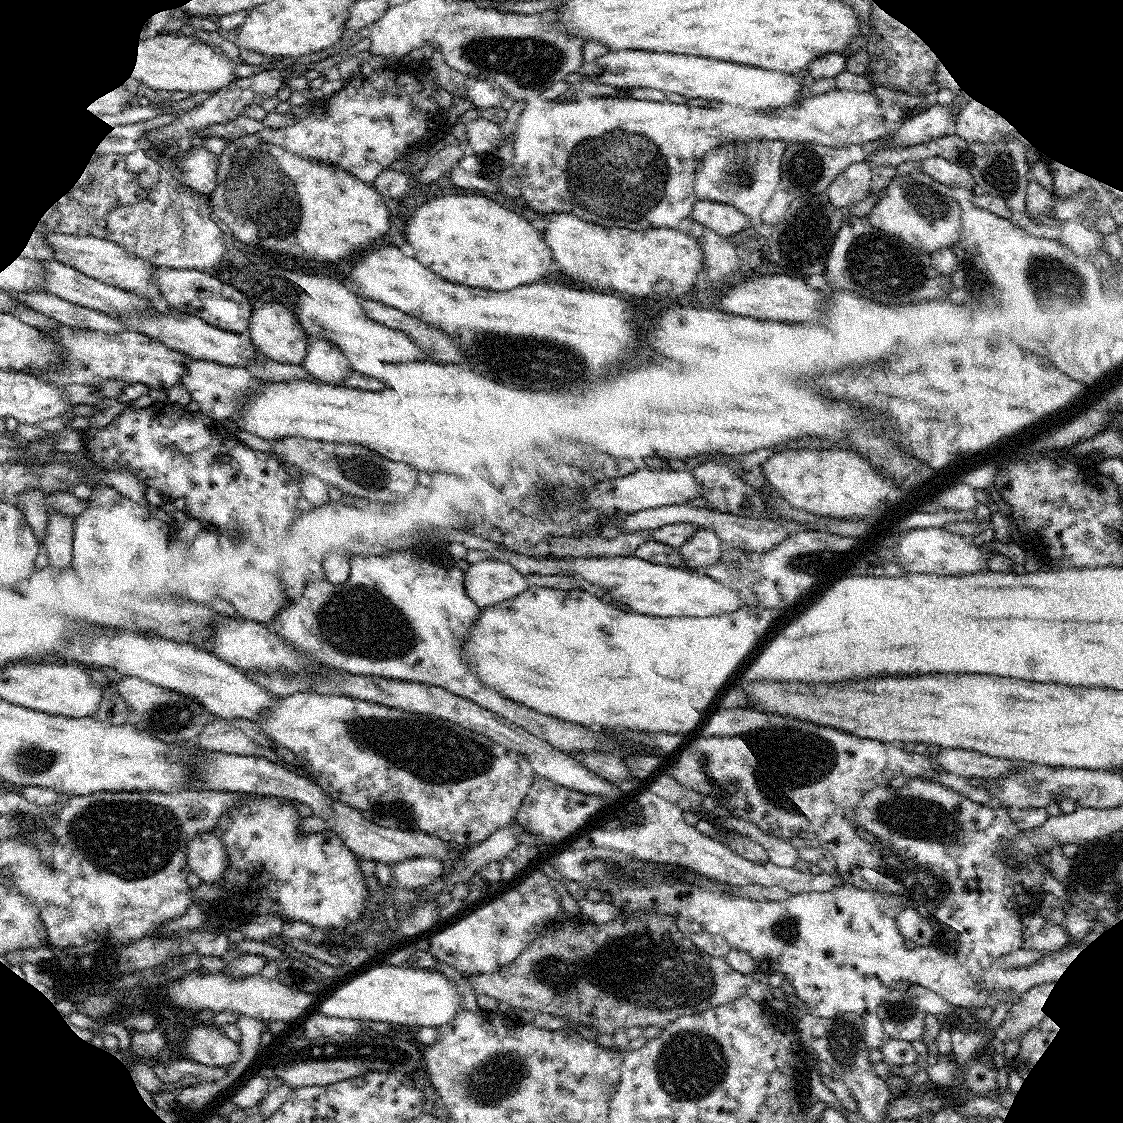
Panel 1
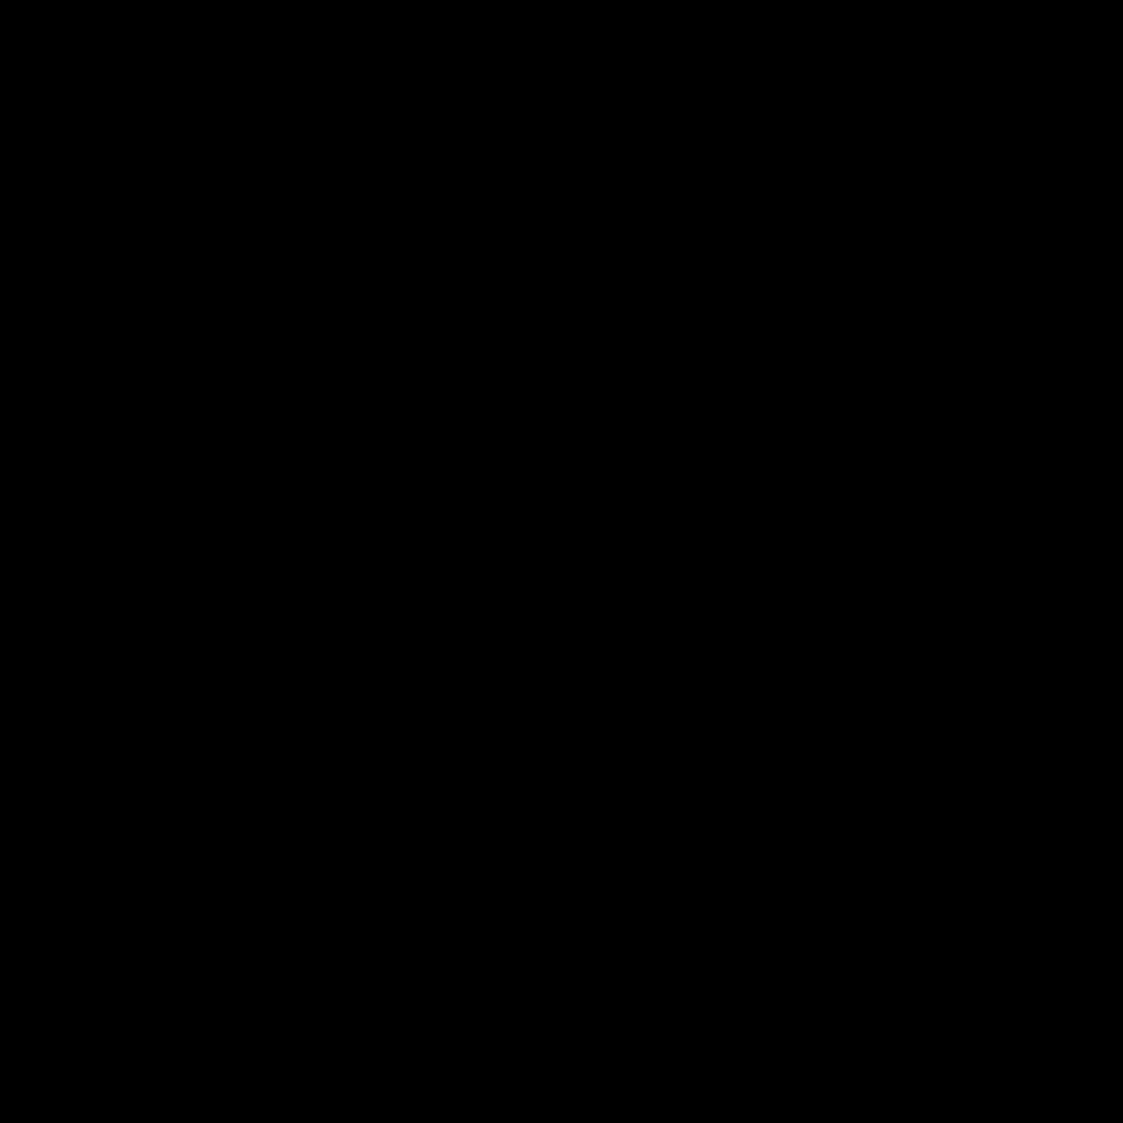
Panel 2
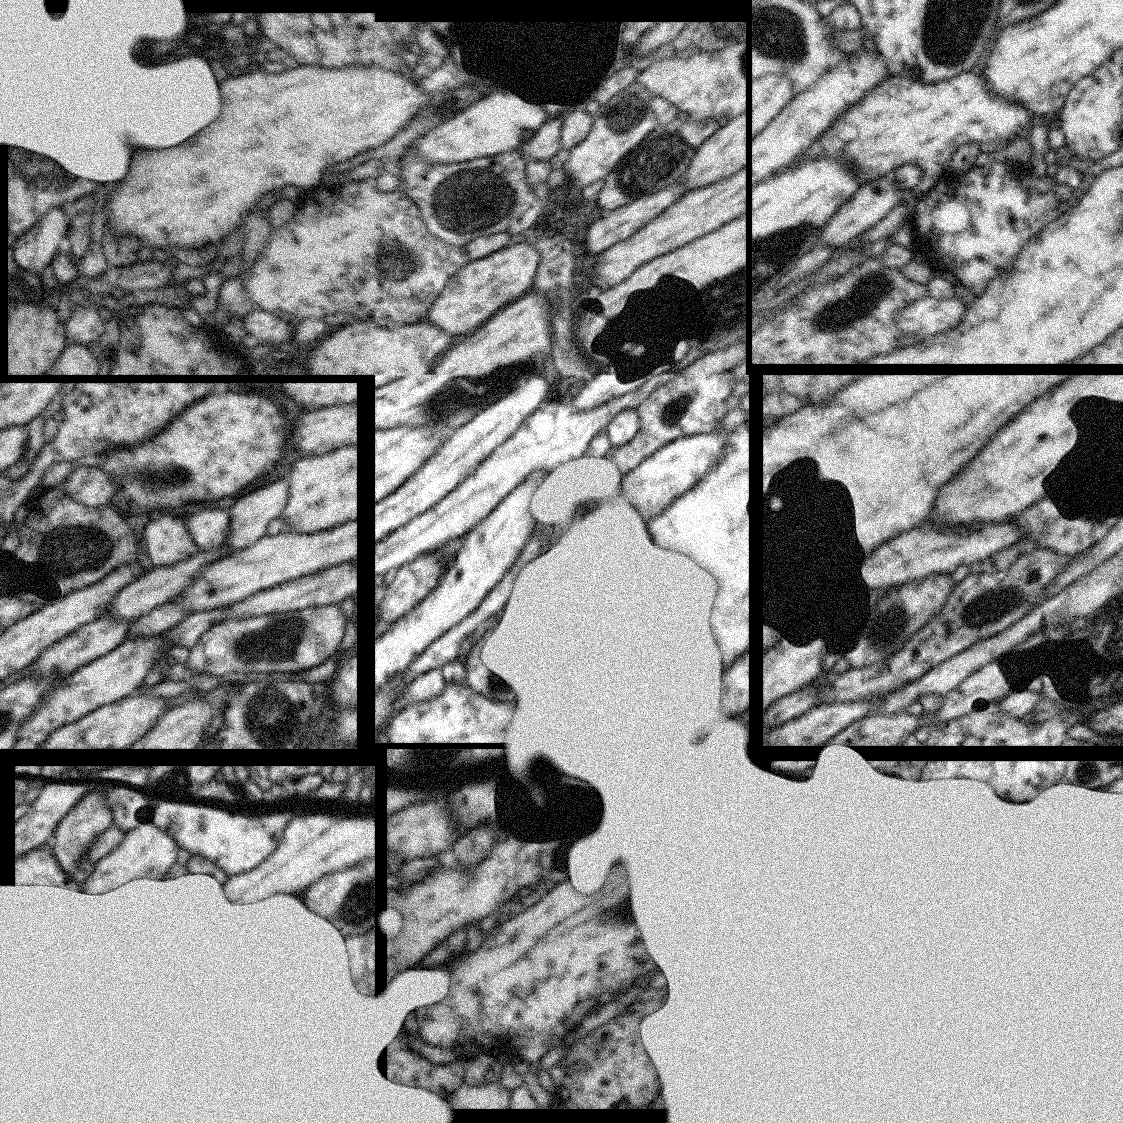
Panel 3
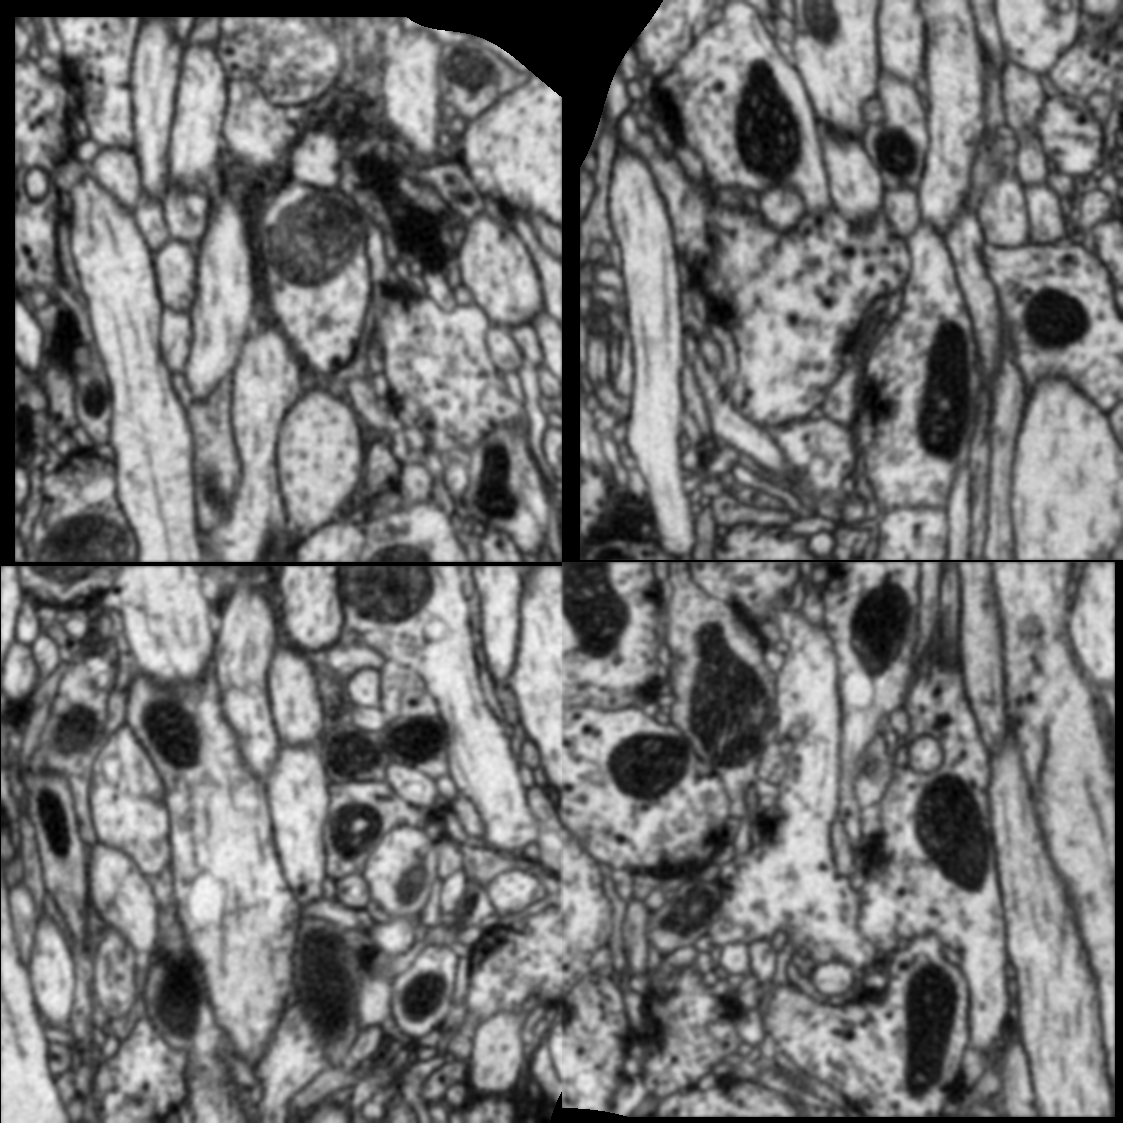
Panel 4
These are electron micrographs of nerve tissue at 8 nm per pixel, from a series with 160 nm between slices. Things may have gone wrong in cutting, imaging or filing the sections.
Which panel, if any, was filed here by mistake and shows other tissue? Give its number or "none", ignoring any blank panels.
none

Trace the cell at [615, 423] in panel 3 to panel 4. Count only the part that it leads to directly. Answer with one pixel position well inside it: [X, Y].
[17, 679]

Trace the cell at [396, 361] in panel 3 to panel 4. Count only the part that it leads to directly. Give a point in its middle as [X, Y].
[318, 451]

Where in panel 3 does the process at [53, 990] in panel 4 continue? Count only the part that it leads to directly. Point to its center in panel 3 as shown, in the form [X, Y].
[930, 316]

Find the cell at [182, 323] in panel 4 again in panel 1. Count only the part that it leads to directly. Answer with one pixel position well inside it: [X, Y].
[324, 364]

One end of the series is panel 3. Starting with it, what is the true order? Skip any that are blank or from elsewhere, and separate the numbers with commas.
3, 1, 4

